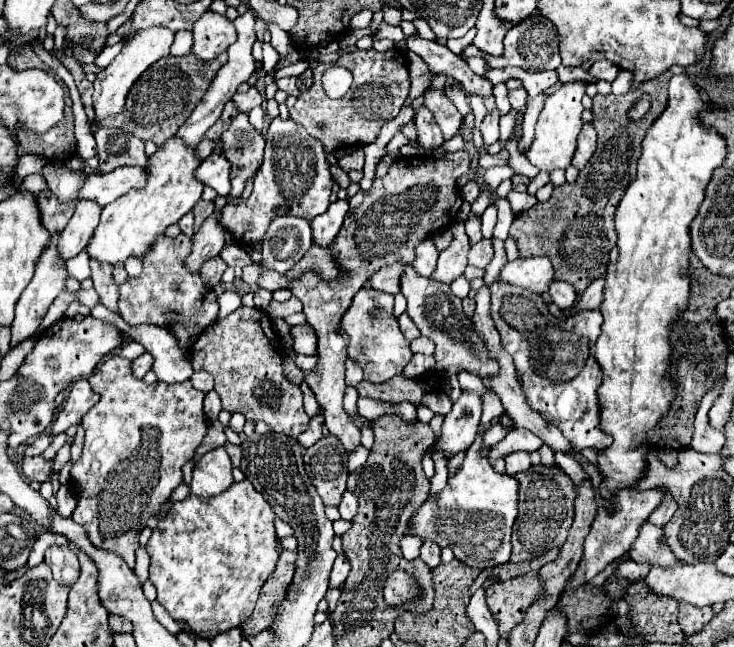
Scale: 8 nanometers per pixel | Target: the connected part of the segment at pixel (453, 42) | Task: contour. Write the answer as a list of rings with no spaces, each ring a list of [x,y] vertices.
[[[473,27],[468,33],[459,39],[449,39],[447,47],[456,55],[460,55],[462,49],[472,44],[473,38],[476,36],[477,28]]]

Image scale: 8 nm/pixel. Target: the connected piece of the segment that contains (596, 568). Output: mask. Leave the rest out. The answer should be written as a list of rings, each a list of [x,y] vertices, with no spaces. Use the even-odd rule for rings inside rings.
[[[624,489],[618,491],[616,499],[614,499],[614,513],[608,515],[606,509],[602,507],[602,501],[598,497],[598,515],[592,523],[592,529],[590,529],[590,535],[586,537],[584,541],[584,557],[582,557],[582,565],[578,567],[578,571],[574,573],[574,579],[572,579],[572,585],[578,587],[586,581],[590,581],[592,577],[596,577],[610,561],[622,557],[634,543],[634,539],[638,537],[638,531],[640,527],[648,521],[650,513],[662,503],[664,495],[668,491],[666,489],[648,489],[648,491],[637,491],[634,489]]]

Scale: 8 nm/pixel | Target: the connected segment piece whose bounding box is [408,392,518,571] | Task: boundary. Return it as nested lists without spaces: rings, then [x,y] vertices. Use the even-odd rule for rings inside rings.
[[[486,393],[482,397],[482,410],[482,421],[478,427],[480,431],[464,457],[462,469],[448,477],[448,485],[436,503],[428,499],[424,507],[420,507],[412,523],[414,527],[408,533],[420,535],[422,539],[432,539],[440,547],[450,547],[456,559],[480,571],[494,567],[492,563],[506,563],[510,559],[510,533],[518,513],[518,481],[506,473],[496,473],[488,459],[482,457],[482,435],[492,420],[504,412],[496,393]]]

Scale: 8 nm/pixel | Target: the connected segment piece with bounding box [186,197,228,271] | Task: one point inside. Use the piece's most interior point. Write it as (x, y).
(209, 241)

